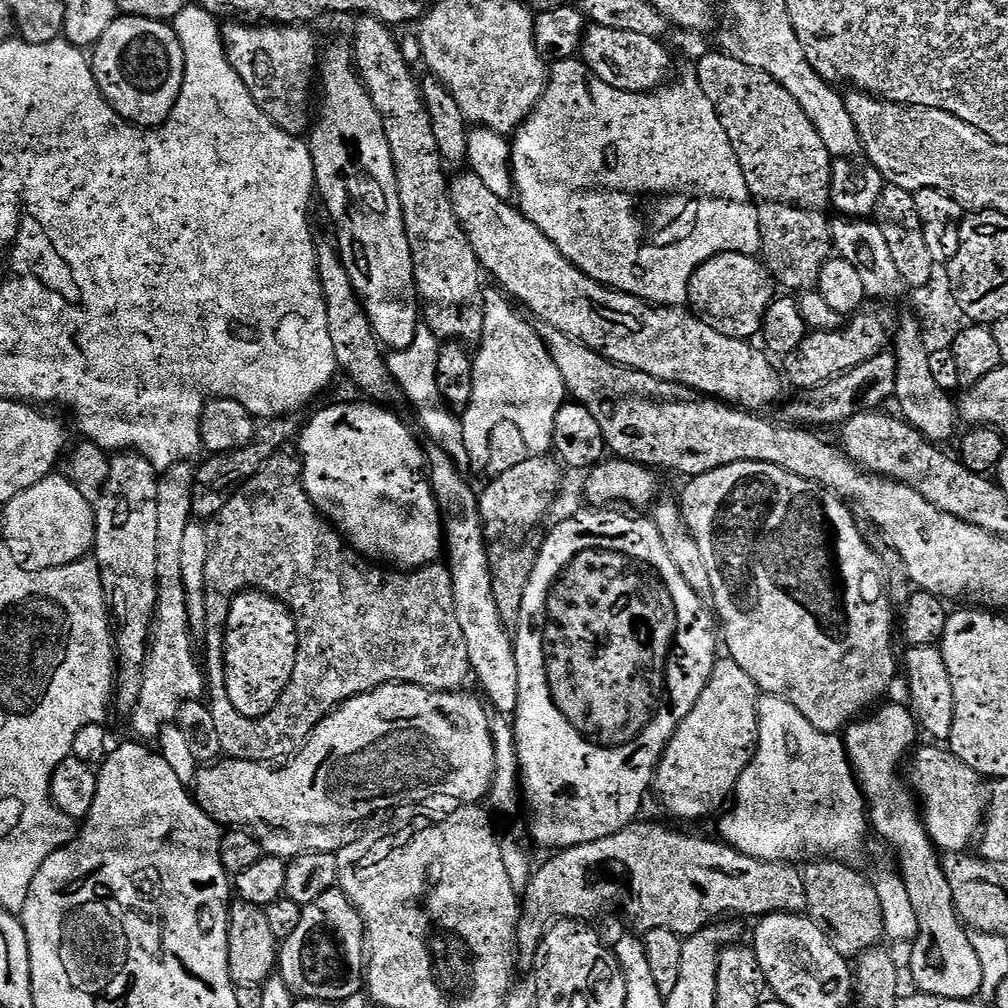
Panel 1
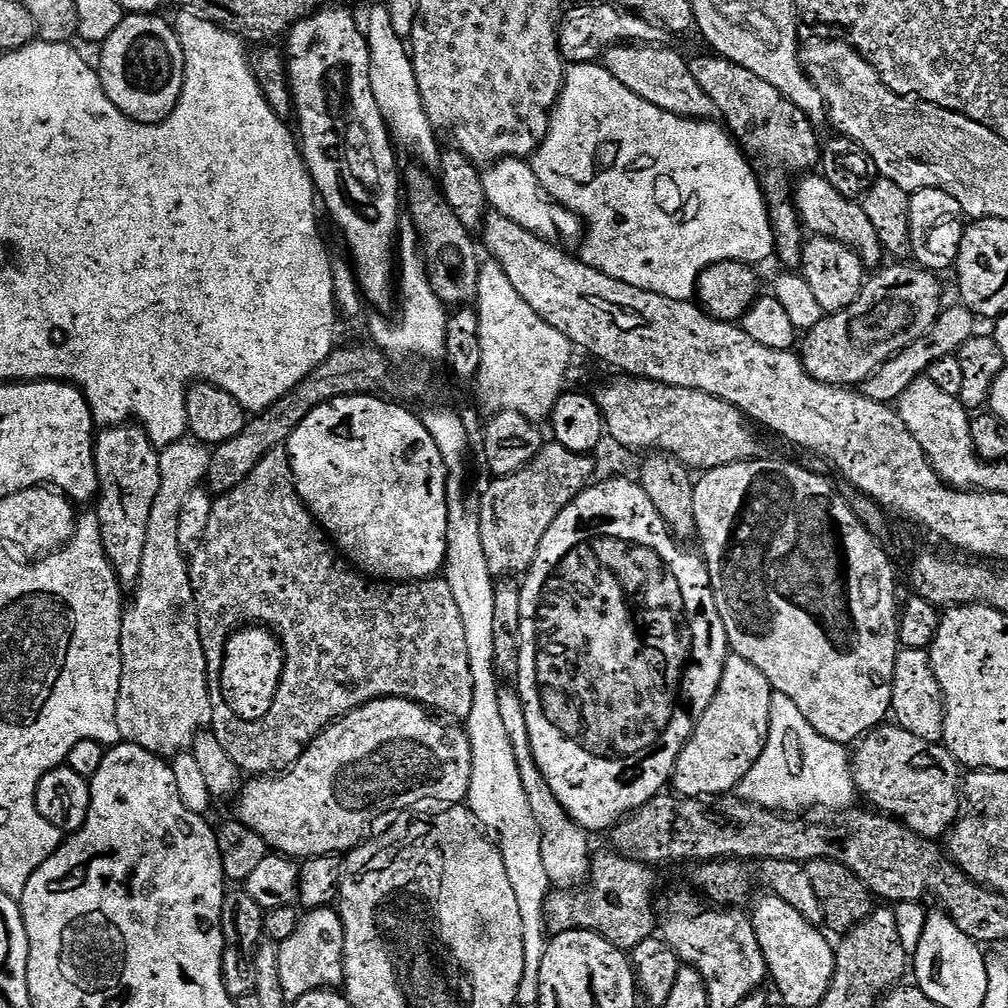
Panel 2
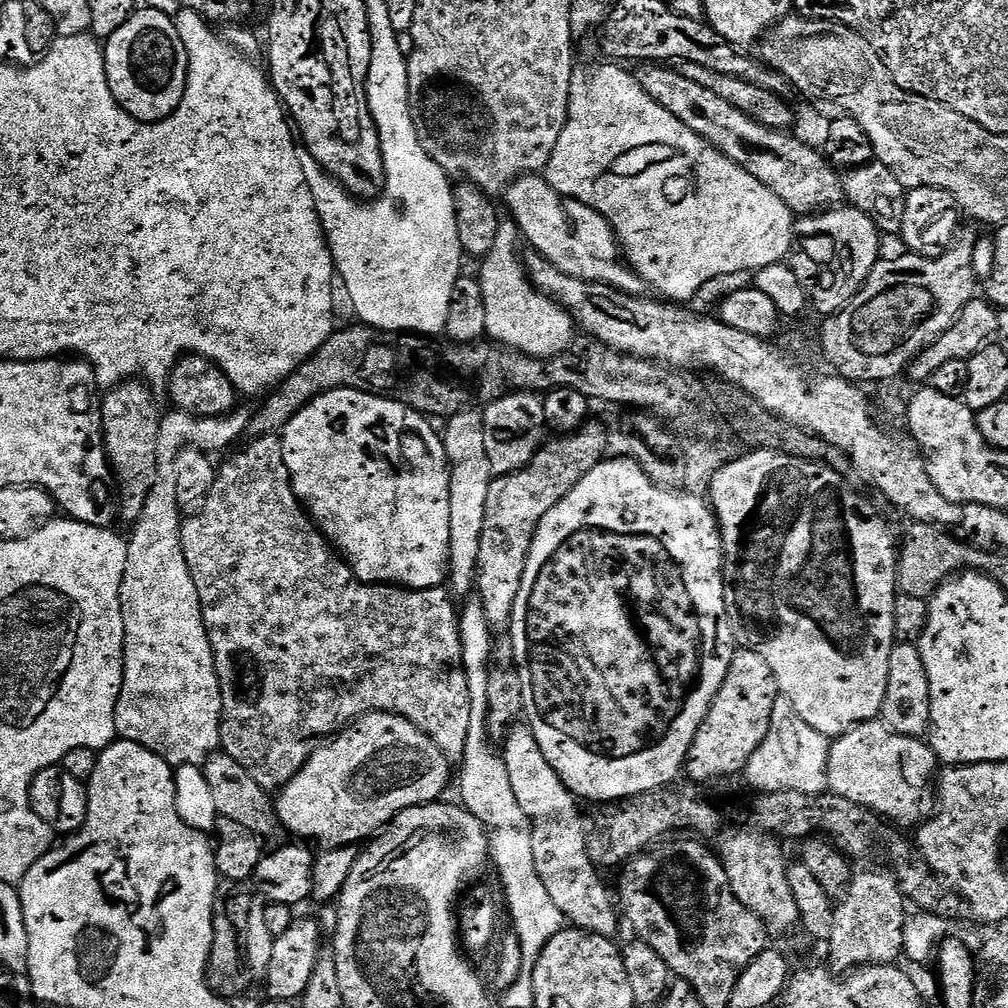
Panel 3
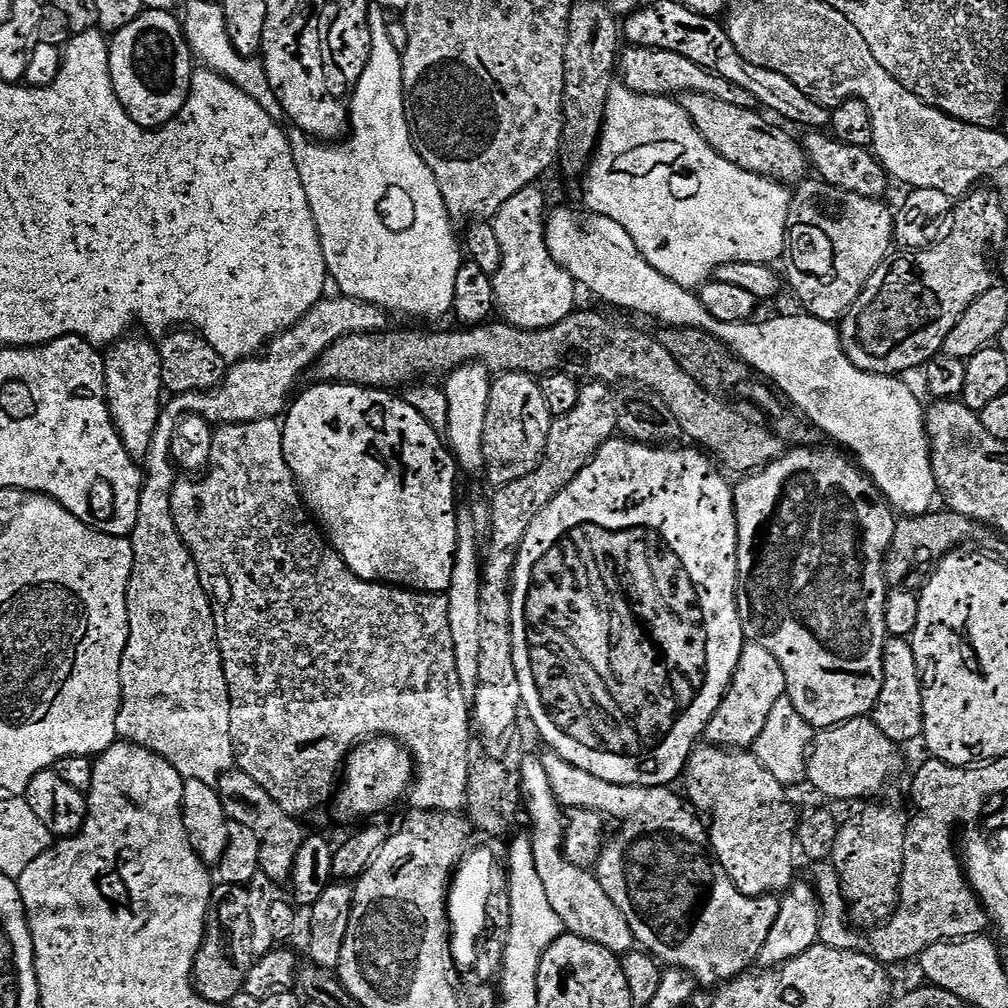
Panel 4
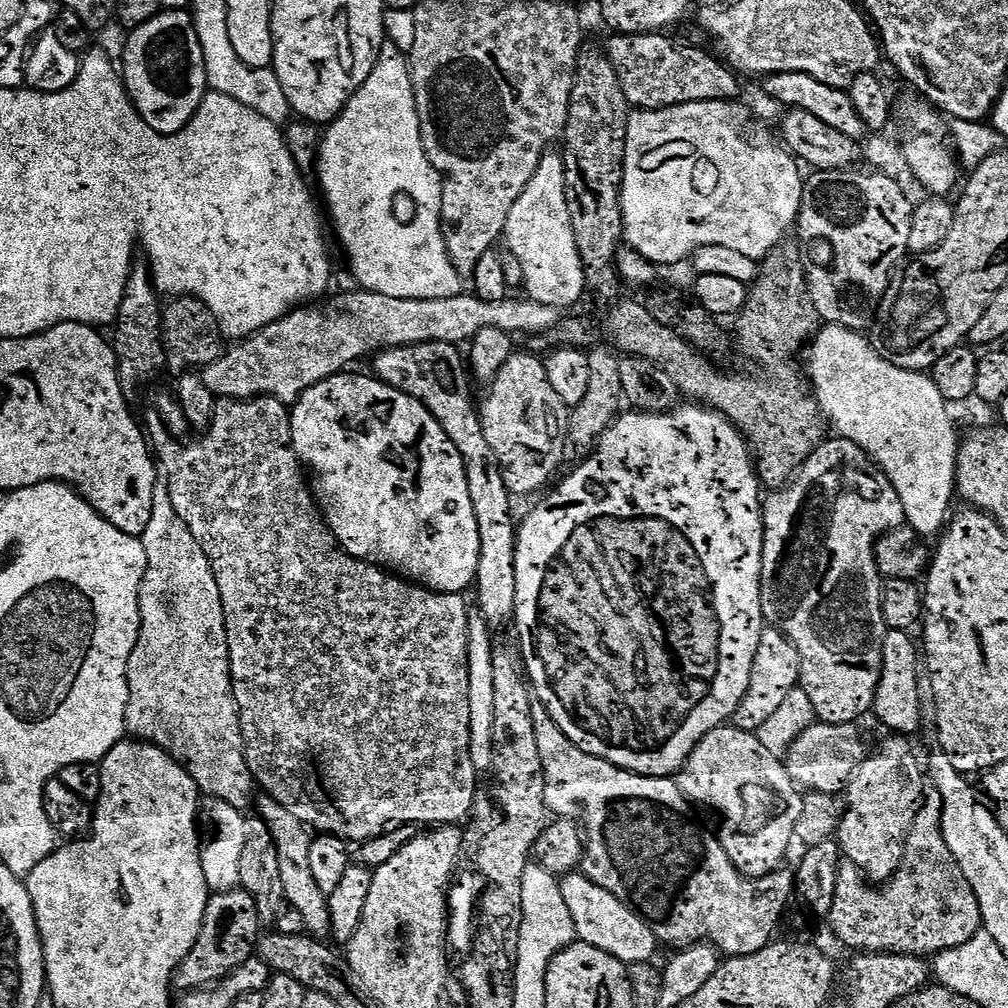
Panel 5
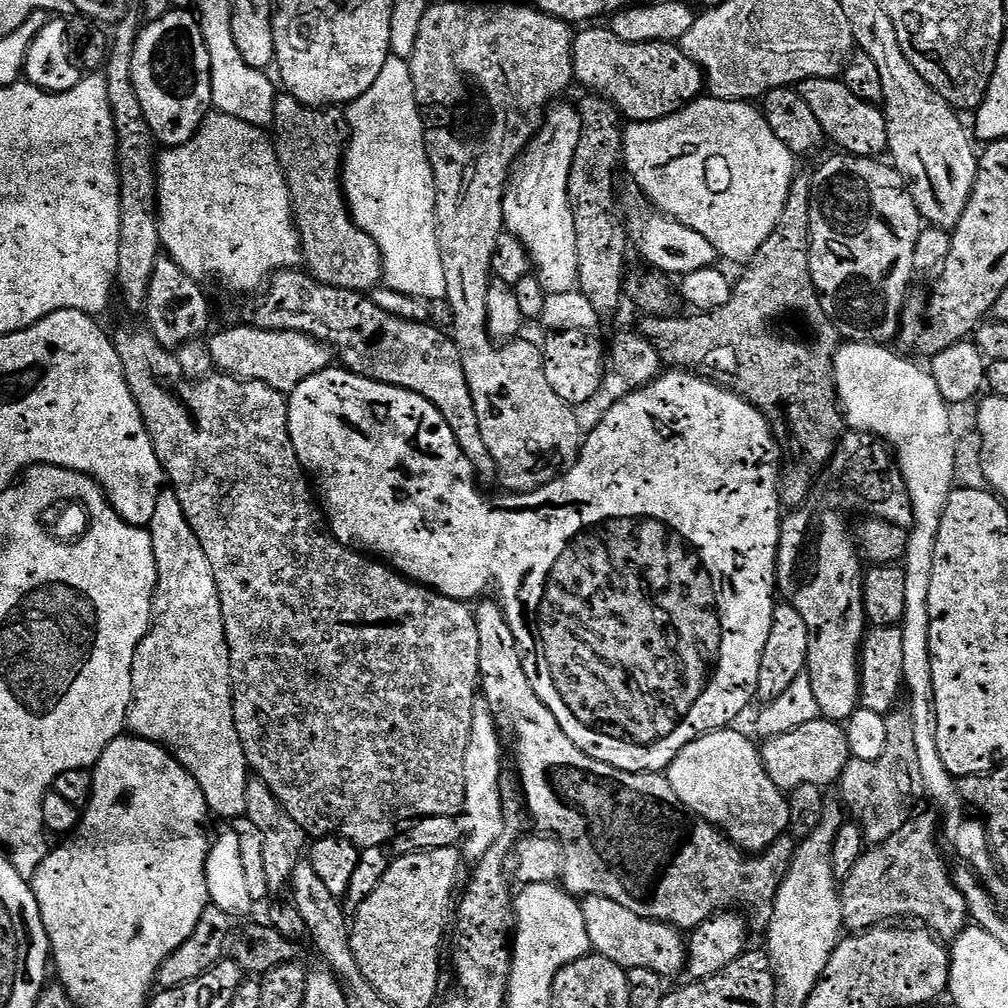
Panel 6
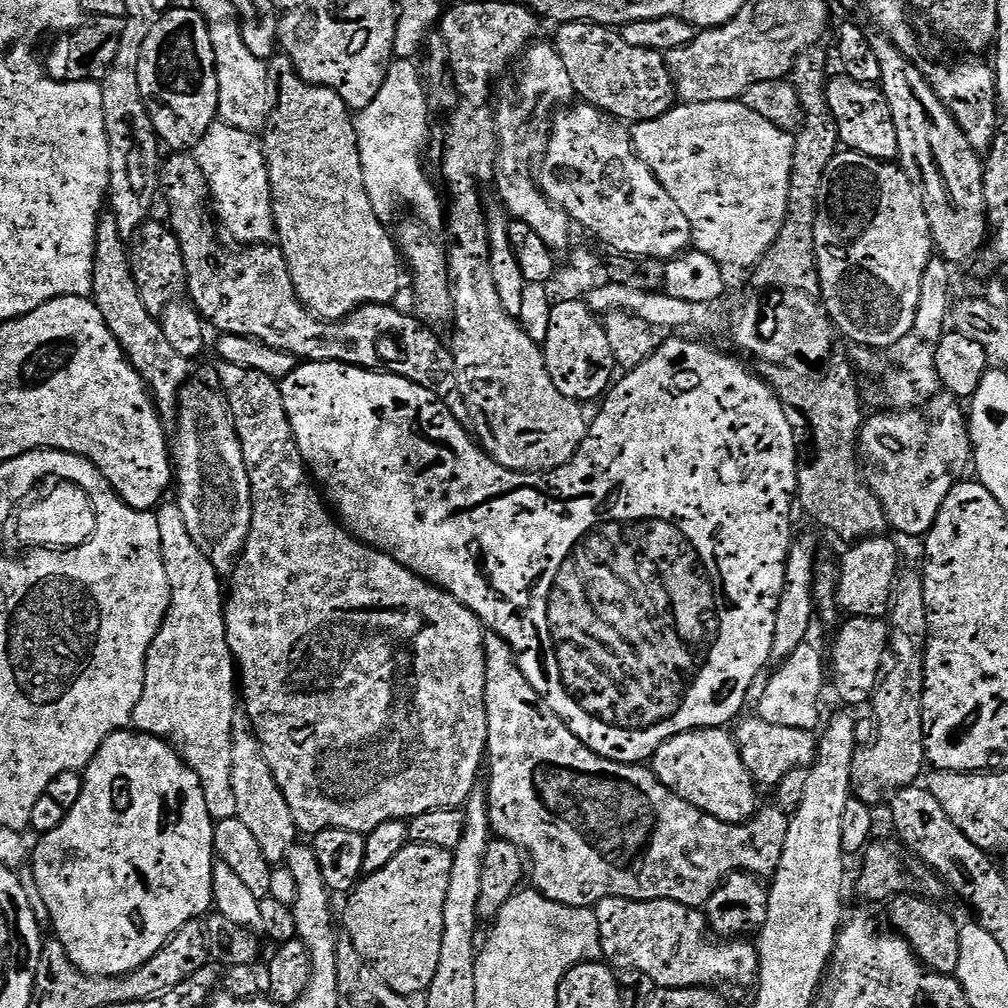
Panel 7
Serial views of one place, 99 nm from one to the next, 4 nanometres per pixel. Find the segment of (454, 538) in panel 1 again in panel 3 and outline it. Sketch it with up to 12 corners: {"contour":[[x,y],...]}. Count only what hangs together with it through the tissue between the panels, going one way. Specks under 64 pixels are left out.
{"contour":[[527,723],[502,741],[534,866],[571,927],[615,937],[578,797]]}

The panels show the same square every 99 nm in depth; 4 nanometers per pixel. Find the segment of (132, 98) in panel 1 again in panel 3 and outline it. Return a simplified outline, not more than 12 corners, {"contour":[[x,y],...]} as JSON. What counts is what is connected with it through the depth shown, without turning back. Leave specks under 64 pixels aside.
{"contour":[[144,6],[111,29],[104,73],[126,114],[165,120],[182,102],[186,46]]}

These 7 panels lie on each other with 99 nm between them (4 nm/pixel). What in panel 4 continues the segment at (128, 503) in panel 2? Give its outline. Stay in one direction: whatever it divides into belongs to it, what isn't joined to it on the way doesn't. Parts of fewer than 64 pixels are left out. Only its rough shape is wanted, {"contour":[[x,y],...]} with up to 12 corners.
{"contour":[[121,336],[104,356],[104,396],[122,446],[152,447],[166,389],[159,347]]}

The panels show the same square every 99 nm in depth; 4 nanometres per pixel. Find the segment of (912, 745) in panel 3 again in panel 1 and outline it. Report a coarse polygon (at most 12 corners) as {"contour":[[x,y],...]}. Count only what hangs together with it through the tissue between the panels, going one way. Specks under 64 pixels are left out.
{"contour":[[944,746],[915,749],[910,787],[941,853],[968,852],[986,788]]}

